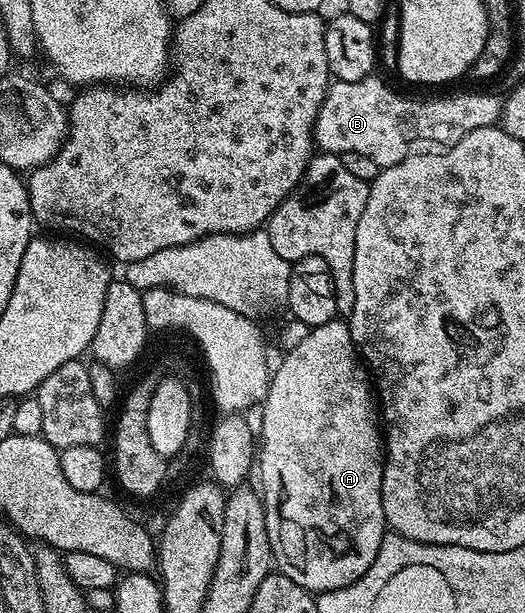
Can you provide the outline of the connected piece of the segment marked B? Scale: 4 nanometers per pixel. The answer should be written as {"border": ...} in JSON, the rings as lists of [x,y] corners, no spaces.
{"border":[[[372,75],[360,81],[335,81],[327,90],[327,98],[315,120],[315,143],[322,152],[369,155],[373,163],[386,167],[412,157],[414,153],[420,152],[421,147],[446,147],[461,143],[469,131],[494,125],[503,116],[503,101],[491,93],[459,93],[456,97],[431,97],[428,101],[418,101],[415,97],[402,97],[394,93],[377,78]]]}

